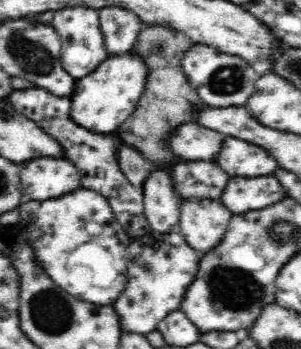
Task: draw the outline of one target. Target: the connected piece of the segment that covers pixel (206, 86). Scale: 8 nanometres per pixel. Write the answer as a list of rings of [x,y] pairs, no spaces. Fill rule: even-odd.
[[[194,43],[182,59],[182,71],[191,87],[197,91],[202,104],[225,108],[246,106],[249,97],[255,94],[255,82],[262,69],[243,61],[235,55],[220,52],[207,44]]]

